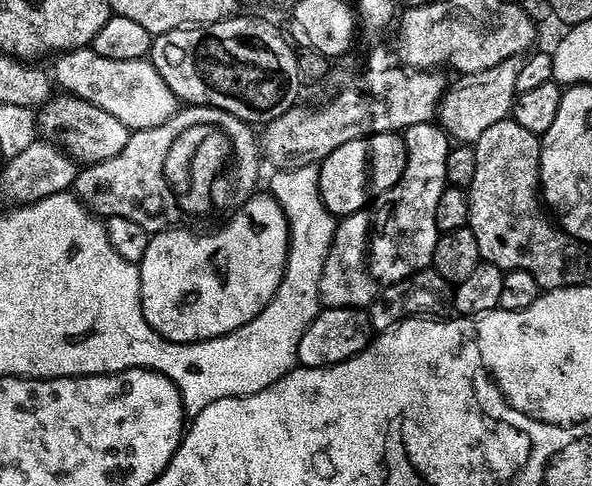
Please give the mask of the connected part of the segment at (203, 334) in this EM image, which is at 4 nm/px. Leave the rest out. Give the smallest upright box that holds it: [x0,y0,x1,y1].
[137,192,287,342]

